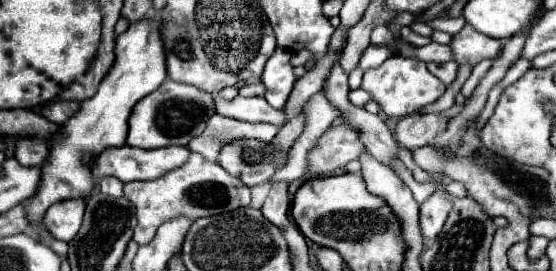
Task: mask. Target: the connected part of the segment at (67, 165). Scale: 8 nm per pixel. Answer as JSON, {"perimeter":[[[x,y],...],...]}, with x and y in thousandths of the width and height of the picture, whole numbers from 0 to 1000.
{"perimeter":[[[252,74],[234,89],[234,103],[209,140],[209,221],[205,251],[194,266],[194,288],[180,310],[176,339],[147,376],[144,421],[129,435],[129,450],[115,458],[108,494],[94,509],[90,524],[90,583],[86,605],[76,613],[76,679],[61,731],[54,731],[47,760],[47,804],[76,819],[79,782],[97,745],[119,738],[119,731],[155,731],[169,694],[165,635],[158,627],[158,605],[151,583],[158,568],[173,576],[187,546],[212,546],[227,517],[230,494],[230,428],[241,399],[241,384],[277,339],[299,288],[299,177],[291,148],[288,74]]]}

